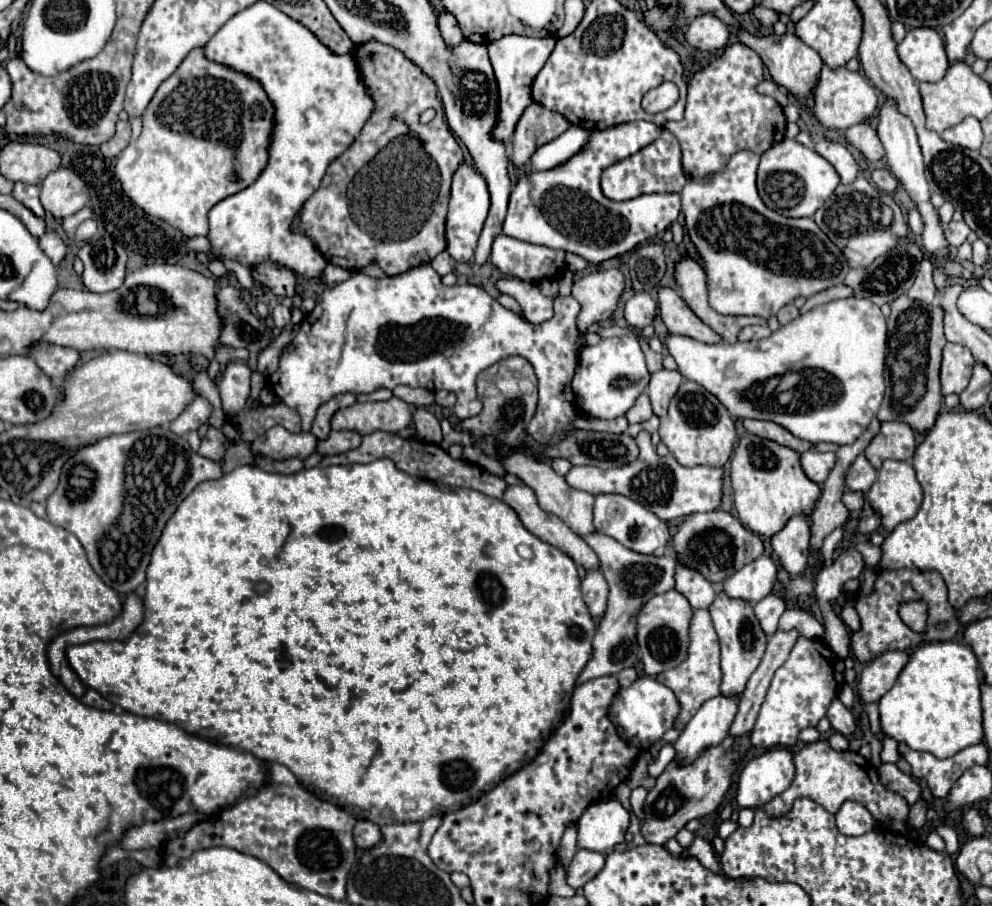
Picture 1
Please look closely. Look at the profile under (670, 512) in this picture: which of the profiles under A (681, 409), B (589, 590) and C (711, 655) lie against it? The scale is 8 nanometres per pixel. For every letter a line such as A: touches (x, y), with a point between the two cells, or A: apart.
A: touches (695, 465)
B: apart
C: apart

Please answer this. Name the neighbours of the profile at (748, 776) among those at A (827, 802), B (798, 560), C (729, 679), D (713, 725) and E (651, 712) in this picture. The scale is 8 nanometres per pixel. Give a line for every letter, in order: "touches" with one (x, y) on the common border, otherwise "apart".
A: touches (789, 785)
B: apart
C: apart
D: apart
E: apart

